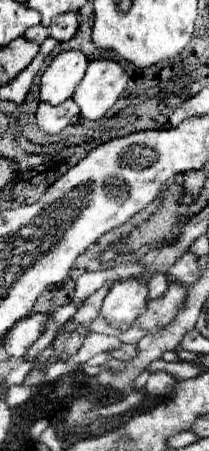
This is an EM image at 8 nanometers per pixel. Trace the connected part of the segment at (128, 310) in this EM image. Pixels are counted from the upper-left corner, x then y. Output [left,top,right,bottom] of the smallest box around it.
[101,278,149,330]

